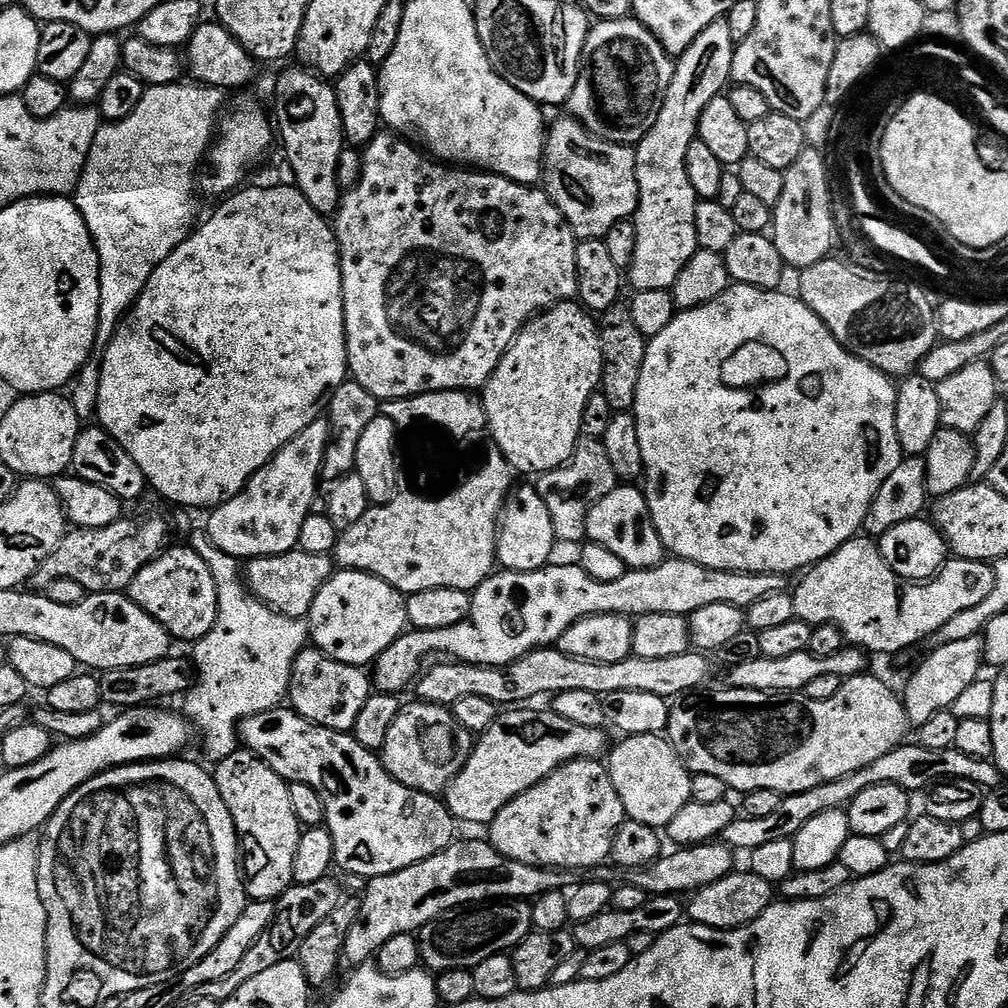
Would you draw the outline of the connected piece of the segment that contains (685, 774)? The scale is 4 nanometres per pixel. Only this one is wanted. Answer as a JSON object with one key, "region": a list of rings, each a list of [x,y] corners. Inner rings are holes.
{"region":[[[642,734],[641,736],[624,736],[621,744],[616,744],[607,753],[606,767],[614,782],[614,790],[618,790],[618,798],[622,798],[624,815],[627,819],[637,820],[657,830],[667,829],[669,822],[692,800],[693,773],[685,768],[672,748],[672,744],[663,735]]]}

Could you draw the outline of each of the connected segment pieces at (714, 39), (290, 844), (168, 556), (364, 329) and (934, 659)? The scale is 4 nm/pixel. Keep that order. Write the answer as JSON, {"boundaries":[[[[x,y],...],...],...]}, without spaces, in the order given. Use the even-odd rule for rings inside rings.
{"boundaries":[[[[716,20],[710,26],[706,26],[706,30],[702,30],[702,34],[698,34],[698,38],[694,38],[694,42],[688,49],[679,56],[675,61],[672,70],[672,81],[668,89],[664,91],[664,101],[662,102],[662,110],[658,114],[658,122],[654,122],[654,126],[650,126],[647,134],[641,138],[640,143],[635,145],[636,154],[636,173],[638,174],[638,190],[640,191],[640,204],[636,208],[634,223],[636,226],[636,245],[634,246],[634,258],[632,259],[631,268],[627,269],[626,280],[633,284],[636,292],[642,290],[662,290],[669,291],[674,286],[674,282],[678,278],[678,274],[682,274],[682,266],[686,266],[686,262],[690,262],[690,258],[698,251],[696,243],[696,231],[694,230],[694,210],[698,203],[698,197],[694,186],[690,186],[690,178],[686,178],[686,150],[690,148],[690,142],[694,142],[698,138],[698,125],[700,116],[706,110],[706,106],[710,106],[710,102],[714,102],[714,98],[721,95],[729,87],[732,80],[732,63],[734,62],[734,54],[736,53],[737,44],[734,38],[730,38],[730,26],[724,20]]],[[[237,750],[230,754],[230,758],[219,761],[215,765],[214,775],[222,802],[226,802],[230,818],[234,818],[238,848],[242,853],[242,876],[247,899],[252,902],[275,902],[294,883],[294,853],[298,851],[302,831],[290,806],[289,783],[247,750]]],[[[191,546],[169,547],[155,560],[145,564],[132,579],[126,594],[150,616],[157,620],[173,641],[195,642],[208,634],[216,618],[217,598],[210,568]]],[[[391,131],[377,132],[376,137],[363,149],[362,155],[364,165],[360,180],[343,193],[340,208],[334,217],[336,245],[340,248],[346,350],[351,379],[381,402],[401,400],[438,390],[472,392],[483,389],[506,350],[512,347],[516,335],[529,320],[556,304],[577,299],[576,235],[570,230],[566,218],[562,218],[562,214],[550,202],[547,192],[539,187],[519,184],[505,176],[493,176],[491,172],[483,170],[457,170],[443,162],[437,162],[431,155],[421,151],[415,143]]],[[[983,635],[962,638],[962,642],[946,642],[945,644],[936,644],[933,652],[921,662],[916,673],[908,680],[908,685],[902,691],[904,702],[904,712],[908,715],[908,723],[912,726],[918,726],[922,722],[927,722],[930,717],[939,712],[951,709],[953,702],[960,697],[966,686],[970,686],[974,681],[981,679],[982,665],[984,664],[984,638]]]]}

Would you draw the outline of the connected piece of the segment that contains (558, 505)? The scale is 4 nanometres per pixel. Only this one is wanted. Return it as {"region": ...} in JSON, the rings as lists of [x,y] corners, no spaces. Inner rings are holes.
{"region":[[[588,437],[577,441],[574,454],[562,467],[541,473],[535,481],[539,497],[550,510],[554,534],[559,543],[581,543],[585,539],[585,519],[593,504],[618,486],[614,468],[607,457],[603,441]]]}

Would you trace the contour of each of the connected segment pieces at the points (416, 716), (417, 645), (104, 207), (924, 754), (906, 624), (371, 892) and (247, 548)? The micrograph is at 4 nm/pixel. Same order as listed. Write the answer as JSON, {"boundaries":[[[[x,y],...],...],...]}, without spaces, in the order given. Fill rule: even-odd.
{"boundaries":[[[[405,703],[401,707],[398,718],[394,718],[394,726],[390,726],[390,734],[386,734],[386,742],[382,749],[384,768],[395,780],[405,784],[407,788],[413,788],[419,792],[440,794],[447,789],[455,776],[460,775],[462,766],[472,752],[474,736],[452,717],[451,711],[445,705],[415,703]]],[[[666,558],[653,568],[633,568],[618,582],[594,582],[586,570],[582,570],[579,563],[556,564],[549,563],[546,568],[539,568],[533,572],[509,572],[507,570],[493,571],[491,576],[482,581],[471,593],[472,605],[468,611],[467,620],[458,622],[458,626],[446,626],[446,630],[405,631],[393,644],[374,662],[374,688],[376,692],[389,694],[403,693],[403,688],[413,683],[422,671],[423,662],[427,656],[436,658],[451,658],[461,664],[477,664],[487,668],[501,668],[504,664],[512,664],[526,653],[536,648],[547,648],[555,645],[556,640],[574,622],[584,616],[598,614],[618,614],[635,618],[646,614],[674,614],[685,618],[691,616],[694,610],[702,610],[702,606],[718,606],[729,604],[735,608],[747,610],[751,604],[758,602],[758,598],[766,598],[766,594],[785,591],[785,577],[778,572],[723,572],[706,566],[698,566],[689,560]]],[[[195,82],[184,83],[145,87],[142,102],[138,102],[130,118],[122,118],[116,124],[105,123],[90,146],[84,172],[74,191],[76,209],[82,214],[86,230],[100,259],[100,309],[92,357],[84,363],[84,369],[70,388],[72,408],[82,422],[91,421],[88,419],[96,416],[100,367],[104,361],[104,352],[116,333],[116,327],[140,297],[150,274],[154,274],[154,270],[158,270],[158,266],[162,266],[162,262],[170,258],[173,250],[187,236],[192,235],[197,223],[196,173],[213,143],[214,133],[218,128],[221,93],[215,88],[201,86]]],[[[905,742],[899,744],[894,750],[890,750],[890,754],[882,754],[882,758],[870,762],[870,766],[866,766],[862,770],[846,774],[834,782],[814,786],[814,790],[785,795],[778,810],[772,811],[766,818],[740,816],[734,822],[730,822],[730,826],[726,826],[722,840],[737,853],[750,854],[754,850],[758,850],[758,846],[778,842],[778,838],[791,840],[798,834],[798,830],[802,830],[802,826],[806,826],[806,822],[810,822],[810,818],[816,817],[817,814],[823,814],[825,810],[844,808],[854,798],[858,798],[858,794],[862,794],[862,790],[870,790],[870,786],[889,784],[903,788],[909,794],[915,794],[915,792],[920,794],[936,781],[950,778],[966,778],[966,782],[974,782],[985,790],[1001,787],[1002,784],[1000,771],[996,769],[992,760],[970,758],[968,754],[962,754],[957,748],[926,750],[915,742]]],[[[857,534],[842,546],[838,546],[834,554],[813,564],[800,578],[800,585],[792,592],[795,619],[813,626],[833,624],[851,647],[868,654],[877,652],[880,656],[892,656],[895,652],[904,652],[907,648],[922,643],[923,640],[931,641],[936,632],[942,630],[946,622],[950,622],[950,618],[958,618],[962,610],[979,606],[990,595],[992,564],[983,560],[952,558],[932,579],[903,584],[900,577],[894,574],[894,570],[886,566],[879,543],[867,535]]],[[[487,839],[464,840],[449,844],[446,850],[410,866],[406,870],[398,870],[389,876],[373,876],[367,881],[368,889],[360,900],[360,909],[356,915],[354,926],[350,926],[350,934],[346,934],[343,963],[348,966],[367,964],[374,953],[394,934],[403,932],[415,933],[424,924],[431,924],[443,912],[452,908],[463,908],[466,904],[479,904],[482,900],[526,900],[531,901],[547,892],[558,892],[573,883],[571,871],[558,868],[541,868],[538,864],[514,862],[506,858],[497,848],[492,847]]],[[[328,421],[310,422],[302,434],[294,437],[262,470],[248,480],[248,485],[230,502],[211,509],[206,535],[218,551],[235,558],[277,556],[293,551],[298,545],[302,522],[313,511],[316,484],[321,483],[320,467],[328,445]]]]}

